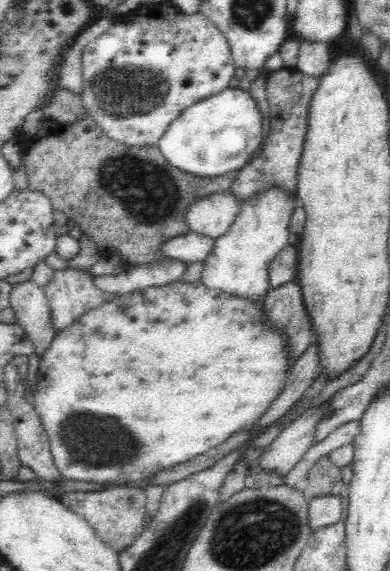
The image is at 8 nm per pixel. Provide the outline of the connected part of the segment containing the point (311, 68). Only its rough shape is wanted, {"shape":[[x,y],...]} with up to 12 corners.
{"shape":[[299,36],[296,68],[319,78],[330,65],[328,44]]}

